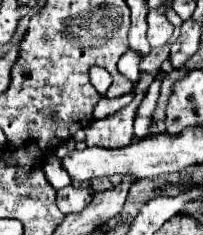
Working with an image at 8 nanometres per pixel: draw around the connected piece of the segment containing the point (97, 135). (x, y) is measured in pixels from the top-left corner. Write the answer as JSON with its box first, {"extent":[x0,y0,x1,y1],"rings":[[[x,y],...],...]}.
{"extent":[85,75,153,149],"rings":[[[143,75],[139,85],[137,85],[137,95],[133,97],[133,101],[123,107],[121,111],[113,113],[111,117],[93,121],[85,127],[87,133],[87,147],[105,147],[105,149],[117,149],[117,147],[125,147],[129,143],[133,143],[133,119],[135,119],[135,111],[141,105],[141,99],[145,97],[149,85],[151,85],[153,77]]]}

